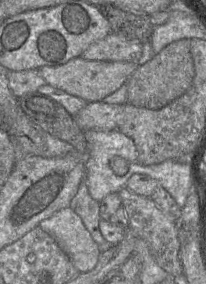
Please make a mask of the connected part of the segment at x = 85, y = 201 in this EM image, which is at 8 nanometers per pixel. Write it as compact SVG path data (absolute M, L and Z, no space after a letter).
M85 179L81 182L76 195L71 201L70 208L81 218L88 232L97 241L101 252L113 246L103 236L99 235L101 233L99 229L101 221L99 202L90 196Z

